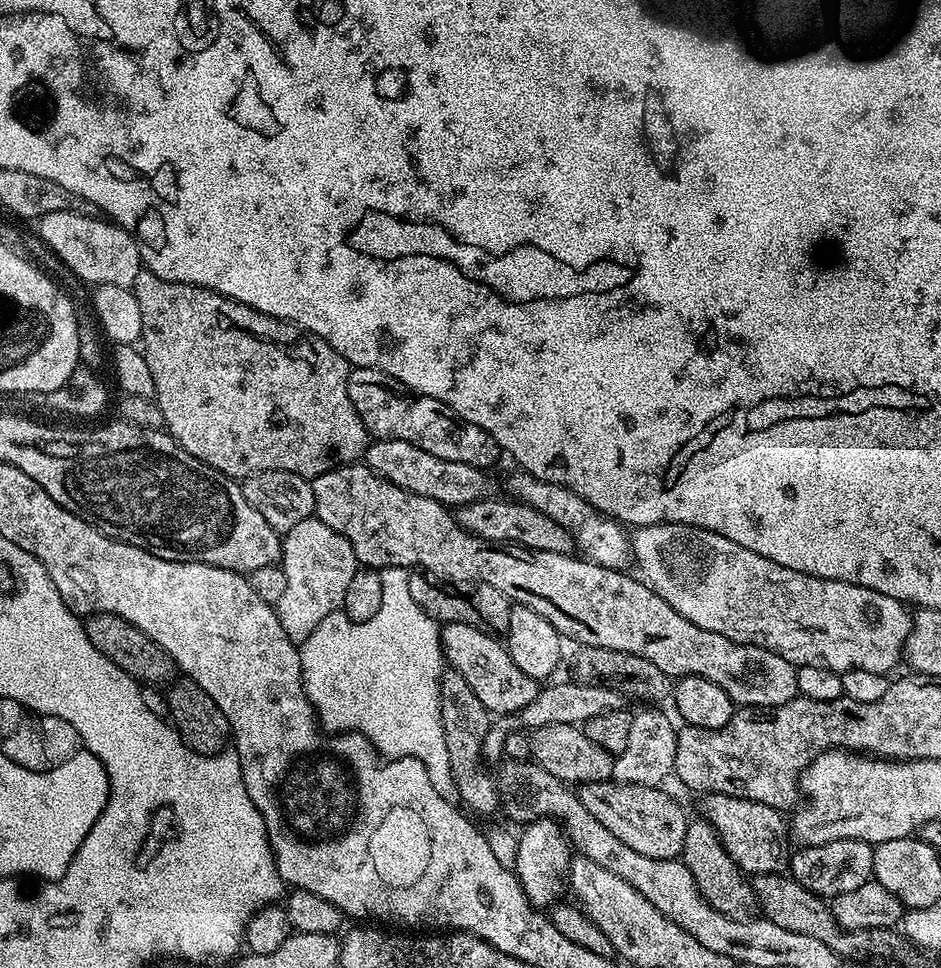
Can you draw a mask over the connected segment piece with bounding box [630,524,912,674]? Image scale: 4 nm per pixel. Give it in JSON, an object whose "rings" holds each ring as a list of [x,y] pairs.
{"rings":[[[641,524],[631,533],[630,539],[635,565],[640,566],[639,575],[646,581],[648,587],[657,592],[663,600],[670,602],[670,606],[674,606],[674,610],[678,610],[682,618],[694,622],[694,626],[702,626],[702,630],[722,634],[722,638],[730,638],[739,644],[753,644],[759,648],[765,648],[786,658],[786,662],[797,666],[822,663],[830,670],[841,674],[849,672],[851,668],[888,674],[899,660],[901,663],[904,656],[904,643],[912,629],[912,616],[909,609],[901,601],[895,600],[893,596],[887,596],[878,590],[870,590],[866,586],[858,586],[850,582],[823,580],[817,576],[802,574],[798,570],[790,570],[790,566],[778,566],[778,562],[770,562],[770,558],[762,558],[762,554],[754,554],[754,550],[746,550],[746,546],[738,546],[738,542],[730,542],[730,538],[714,530],[706,530],[689,524]]]}

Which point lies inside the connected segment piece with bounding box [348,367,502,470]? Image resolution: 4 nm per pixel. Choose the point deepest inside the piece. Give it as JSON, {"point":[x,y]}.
{"point":[389,412]}

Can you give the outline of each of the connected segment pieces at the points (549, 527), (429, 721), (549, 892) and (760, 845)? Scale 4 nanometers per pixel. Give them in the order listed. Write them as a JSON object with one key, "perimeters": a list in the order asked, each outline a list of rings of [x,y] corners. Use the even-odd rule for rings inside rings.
{"perimeters":[[[[515,498],[508,500],[475,500],[472,504],[463,504],[455,509],[456,521],[472,536],[483,540],[491,540],[494,544],[519,544],[521,548],[530,548],[533,552],[549,552],[550,554],[569,554],[573,551],[572,535],[554,518],[522,504]]],[[[385,568],[380,572],[382,578],[382,606],[378,606],[378,614],[361,624],[354,624],[347,618],[342,618],[339,611],[331,612],[322,622],[318,622],[316,629],[308,635],[300,648],[300,675],[304,678],[304,692],[308,696],[308,701],[316,709],[316,714],[321,725],[329,728],[329,733],[343,734],[346,732],[357,732],[366,737],[370,743],[376,747],[377,752],[384,758],[395,758],[397,756],[413,756],[430,774],[430,782],[443,791],[445,798],[450,801],[457,799],[456,782],[452,779],[452,767],[450,766],[450,754],[446,754],[446,734],[442,734],[442,710],[440,709],[440,678],[442,667],[442,645],[440,642],[439,623],[432,621],[432,612],[422,610],[414,598],[410,598],[410,582],[408,581],[409,569],[406,568]]],[[[534,820],[525,823],[523,828],[524,833],[516,844],[516,878],[533,908],[548,910],[561,903],[569,891],[568,871],[572,869],[574,852],[564,835],[564,829],[555,820]]],[[[709,792],[700,804],[703,819],[708,821],[718,834],[722,846],[730,854],[741,872],[749,877],[765,876],[771,872],[780,872],[780,855],[784,852],[786,840],[786,820],[777,809],[750,802],[746,798],[734,798],[721,792]]]]}

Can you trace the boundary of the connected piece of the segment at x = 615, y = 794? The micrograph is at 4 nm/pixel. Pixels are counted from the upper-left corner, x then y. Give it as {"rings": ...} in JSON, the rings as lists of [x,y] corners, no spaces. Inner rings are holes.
{"rings":[[[615,779],[579,785],[578,795],[582,806],[614,834],[614,838],[626,842],[630,850],[646,854],[646,858],[674,860],[683,853],[684,839],[688,829],[689,817],[684,817],[680,804],[663,787],[638,786],[622,784]]]}

